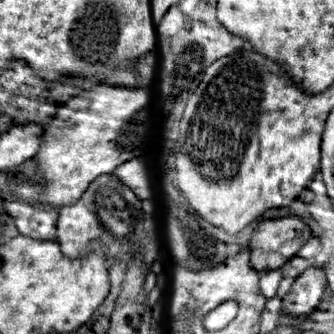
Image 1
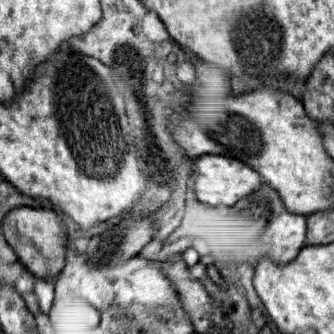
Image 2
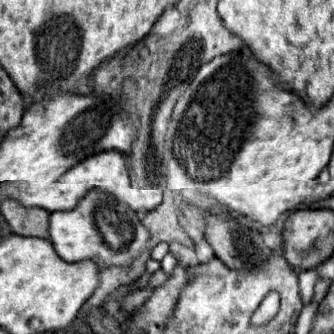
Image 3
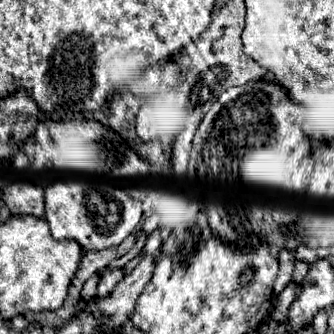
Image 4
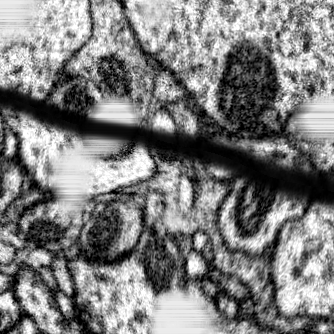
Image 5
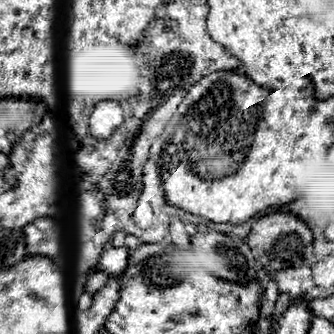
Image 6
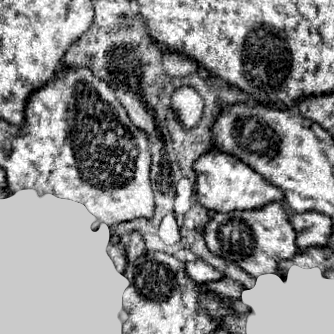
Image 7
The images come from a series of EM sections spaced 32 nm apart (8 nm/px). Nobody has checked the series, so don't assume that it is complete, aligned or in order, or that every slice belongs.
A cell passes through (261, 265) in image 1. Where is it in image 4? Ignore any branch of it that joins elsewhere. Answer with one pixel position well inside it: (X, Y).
(288, 220)

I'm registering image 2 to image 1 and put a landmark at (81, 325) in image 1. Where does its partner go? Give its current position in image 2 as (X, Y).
(275, 320)

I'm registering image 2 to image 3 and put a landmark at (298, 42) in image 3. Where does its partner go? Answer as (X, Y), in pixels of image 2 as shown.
(9, 36)

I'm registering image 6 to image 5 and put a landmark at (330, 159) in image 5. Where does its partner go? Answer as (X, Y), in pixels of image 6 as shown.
(1, 136)

